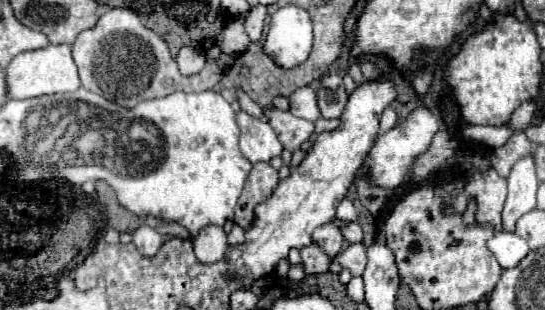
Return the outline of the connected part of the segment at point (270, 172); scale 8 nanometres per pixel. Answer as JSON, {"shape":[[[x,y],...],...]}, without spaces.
{"shape":[[[265,162],[253,164],[253,168],[251,168],[247,180],[245,180],[243,192],[237,200],[233,222],[239,224],[241,228],[249,228],[251,220],[253,220],[253,208],[259,202],[267,200],[267,196],[271,196],[273,188],[277,184],[279,184],[279,174],[273,166],[269,166]]]}

